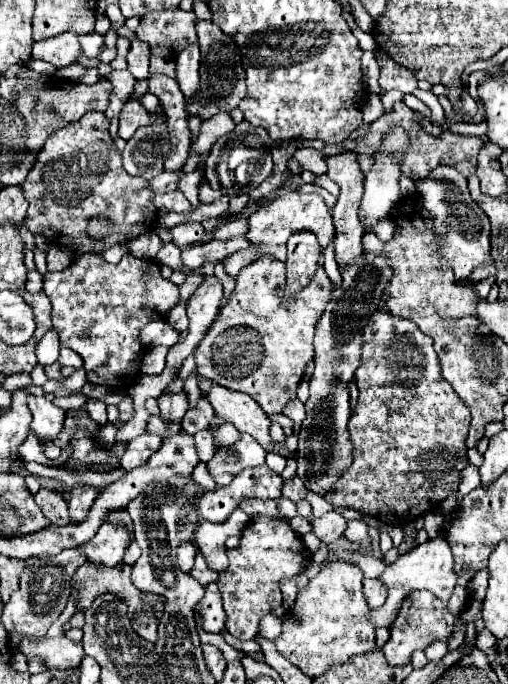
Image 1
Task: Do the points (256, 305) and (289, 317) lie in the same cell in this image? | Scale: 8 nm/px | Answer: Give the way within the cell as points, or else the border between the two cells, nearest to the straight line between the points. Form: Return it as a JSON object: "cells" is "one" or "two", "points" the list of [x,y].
{"cells":"one","points":[[272,315]]}

